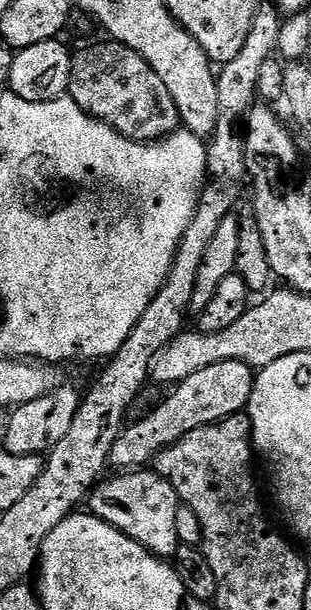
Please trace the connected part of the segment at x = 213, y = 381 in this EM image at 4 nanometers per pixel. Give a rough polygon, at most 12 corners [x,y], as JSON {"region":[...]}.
{"region":[[224,360],[188,376],[112,444],[122,472],[201,426],[242,414],[255,367]]}

